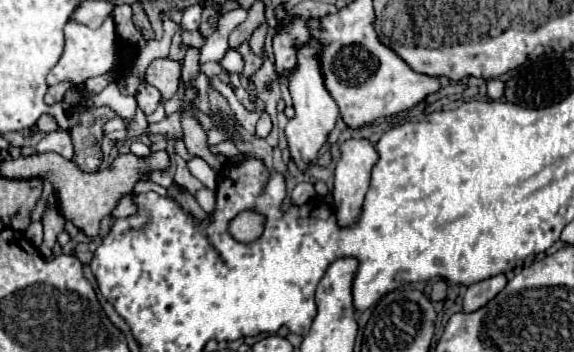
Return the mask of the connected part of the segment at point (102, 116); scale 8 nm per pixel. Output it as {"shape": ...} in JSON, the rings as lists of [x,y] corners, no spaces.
{"shape":[[[88,106],[80,112],[78,124],[70,128],[70,136],[74,142],[72,162],[82,170],[98,170],[102,162],[102,136],[104,136],[102,128],[112,118],[116,118],[116,112],[112,108]]]}

